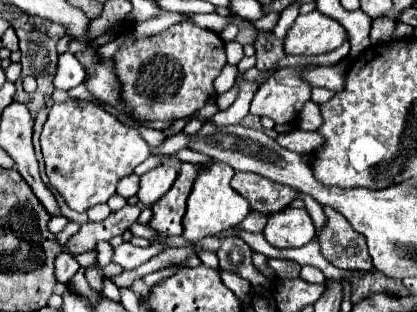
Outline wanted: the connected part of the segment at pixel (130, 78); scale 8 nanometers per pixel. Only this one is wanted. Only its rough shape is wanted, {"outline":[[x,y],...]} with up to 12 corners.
{"outline":[[193,22],[125,38],[113,56],[141,120],[215,94],[225,42]]}

